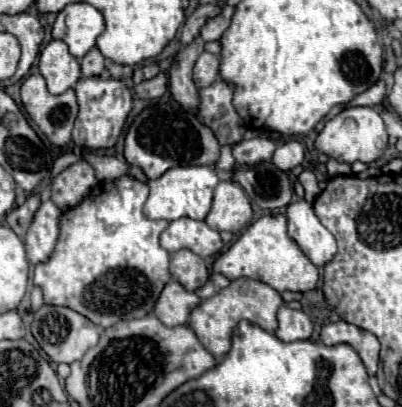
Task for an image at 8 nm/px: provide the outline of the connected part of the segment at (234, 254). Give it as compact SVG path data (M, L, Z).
M283 214L261 216L259 220L255 220L227 252L219 254L219 258L213 264L213 272L219 272L229 280L237 280L241 276L261 280L271 288L275 288L279 294L285 290L291 292L313 290L319 280L317 266L287 236L287 218Z

